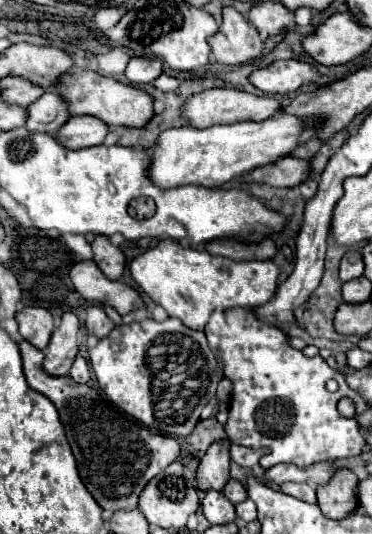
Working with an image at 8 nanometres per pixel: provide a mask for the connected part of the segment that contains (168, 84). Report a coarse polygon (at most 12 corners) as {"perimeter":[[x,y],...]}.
{"perimeter":[[161,74],[153,84],[169,92],[179,86],[179,80]]}

